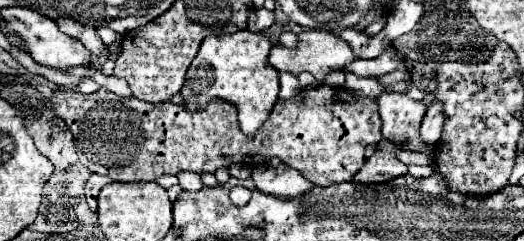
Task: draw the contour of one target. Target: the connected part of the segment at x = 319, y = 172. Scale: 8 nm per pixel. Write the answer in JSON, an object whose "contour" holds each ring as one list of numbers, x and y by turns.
{"contour":[[331,86,305,88,293,98,277,100,269,118,253,136,247,136,239,130,235,106,223,100,211,100,203,110,187,110,187,106,179,106,173,102,149,104,133,96,125,98,109,92,107,88,99,88,97,92,87,96,81,92,55,88,51,96,51,104,53,104,53,112,73,132,79,162,91,172,109,176,115,182,151,182,163,174,177,174,181,170,215,172,217,168,227,168,231,164,245,164,253,168,277,156,283,164,297,168,309,182,319,186,329,186,329,184,353,180,353,176,365,164,365,156,363,156,365,146,377,144,383,136,381,116,377,112,375,98,359,96,355,92,347,92,347,88,331,88]]}

